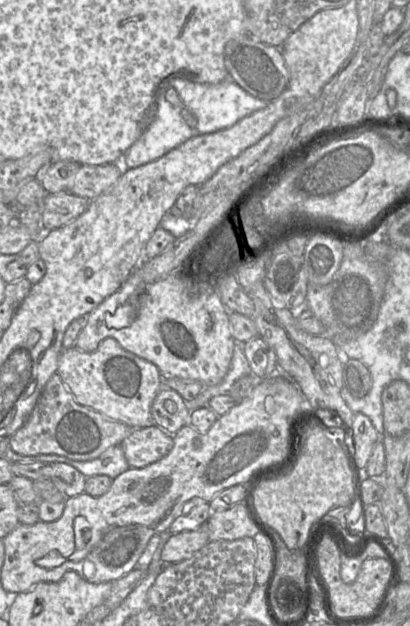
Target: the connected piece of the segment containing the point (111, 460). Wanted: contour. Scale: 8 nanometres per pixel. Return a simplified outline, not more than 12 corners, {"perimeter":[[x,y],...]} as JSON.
{"perimeter":[[120,444],[98,458],[75,461],[41,454],[19,463],[66,463],[86,478],[107,475],[114,479],[130,468]]}

